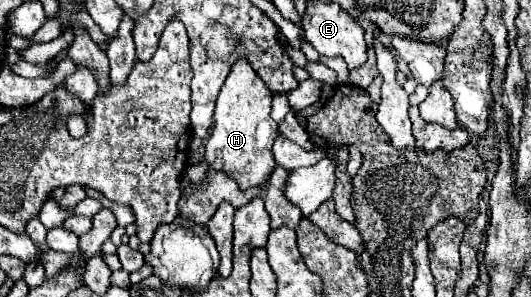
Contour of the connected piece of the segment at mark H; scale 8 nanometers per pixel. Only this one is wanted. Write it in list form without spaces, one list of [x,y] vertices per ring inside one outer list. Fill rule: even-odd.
[[[244,57],[236,59],[216,101],[214,131],[206,141],[204,159],[210,167],[230,173],[242,189],[266,185],[276,165],[272,157],[272,143],[278,135],[278,123],[270,119],[270,107],[272,93],[266,91],[266,83],[256,77],[256,71]]]

